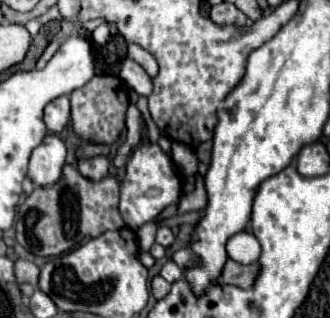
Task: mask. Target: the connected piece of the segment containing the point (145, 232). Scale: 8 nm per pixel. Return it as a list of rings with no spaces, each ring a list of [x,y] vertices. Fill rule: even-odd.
[[[147,222],[145,226],[141,226],[141,228],[137,230],[139,254],[149,252],[149,248],[151,248],[151,246],[153,246],[153,242],[155,242],[155,232],[157,232],[157,228],[159,228],[159,224],[155,224],[155,222]]]

